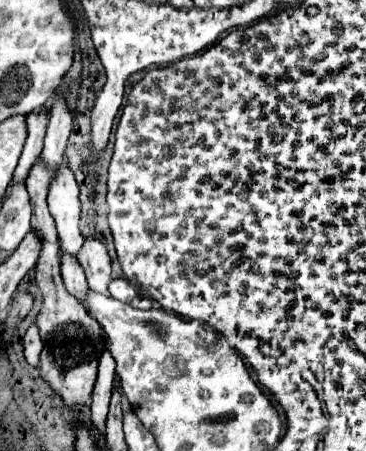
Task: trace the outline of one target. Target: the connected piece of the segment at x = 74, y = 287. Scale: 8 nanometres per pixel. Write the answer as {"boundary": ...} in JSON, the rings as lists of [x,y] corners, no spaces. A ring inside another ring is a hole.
{"boundary":[[[61,254],[61,276],[63,276],[63,282],[65,282],[67,290],[69,290],[81,304],[87,304],[85,298],[87,298],[89,286],[87,286],[83,268],[77,264],[75,258],[67,258],[67,254]]]}

